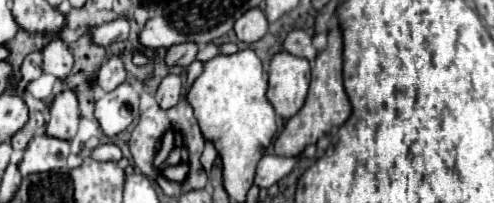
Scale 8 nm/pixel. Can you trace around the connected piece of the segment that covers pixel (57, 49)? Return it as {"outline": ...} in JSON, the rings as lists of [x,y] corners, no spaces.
{"outline":[[[54,38],[44,50],[44,72],[46,74],[52,74],[60,80],[64,80],[70,70],[72,70],[72,54],[68,50],[68,46],[60,40],[60,38]]]}

